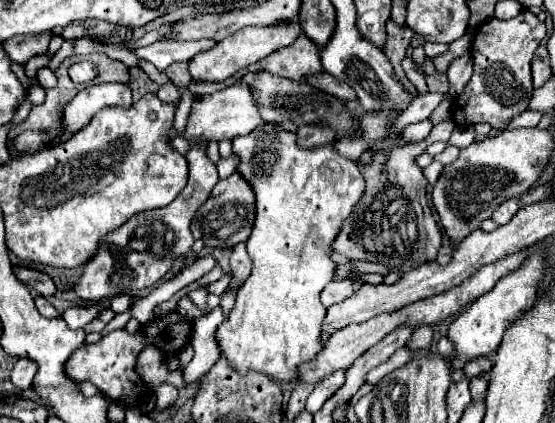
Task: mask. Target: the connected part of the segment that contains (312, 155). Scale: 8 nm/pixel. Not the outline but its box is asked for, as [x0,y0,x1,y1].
[215,122,365,382]

